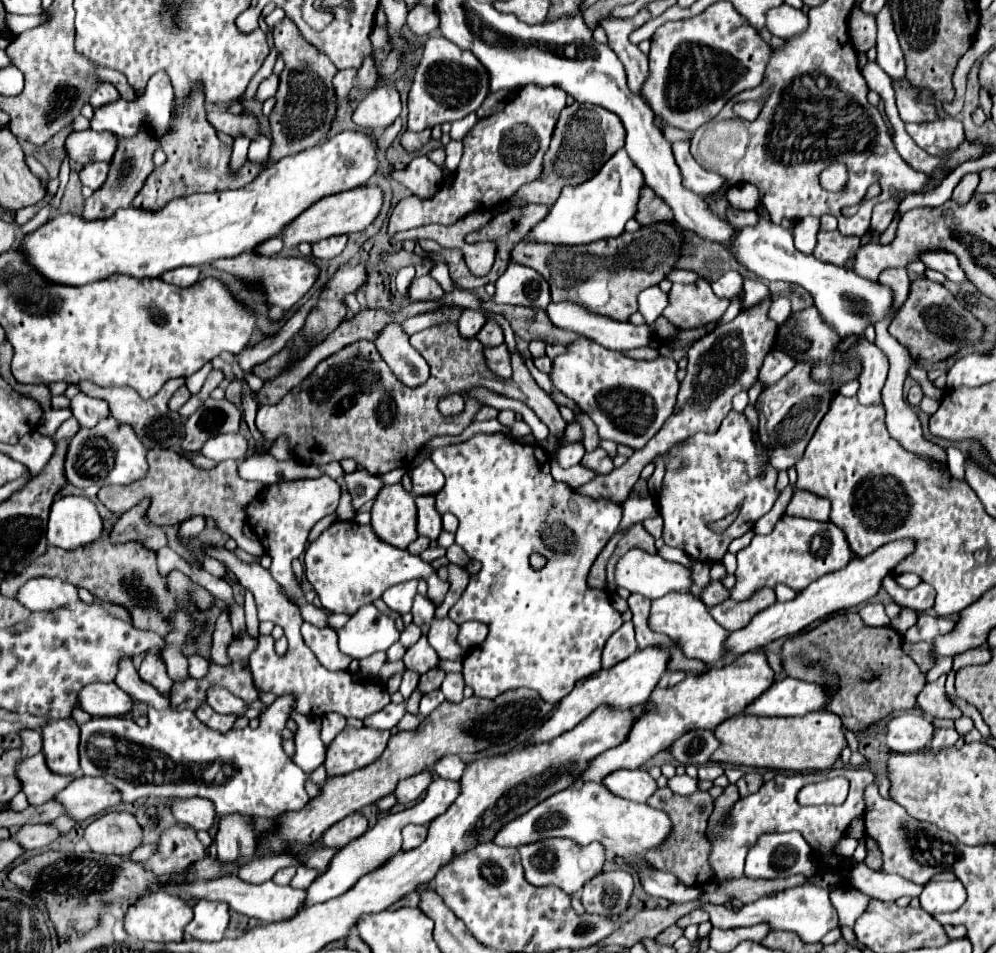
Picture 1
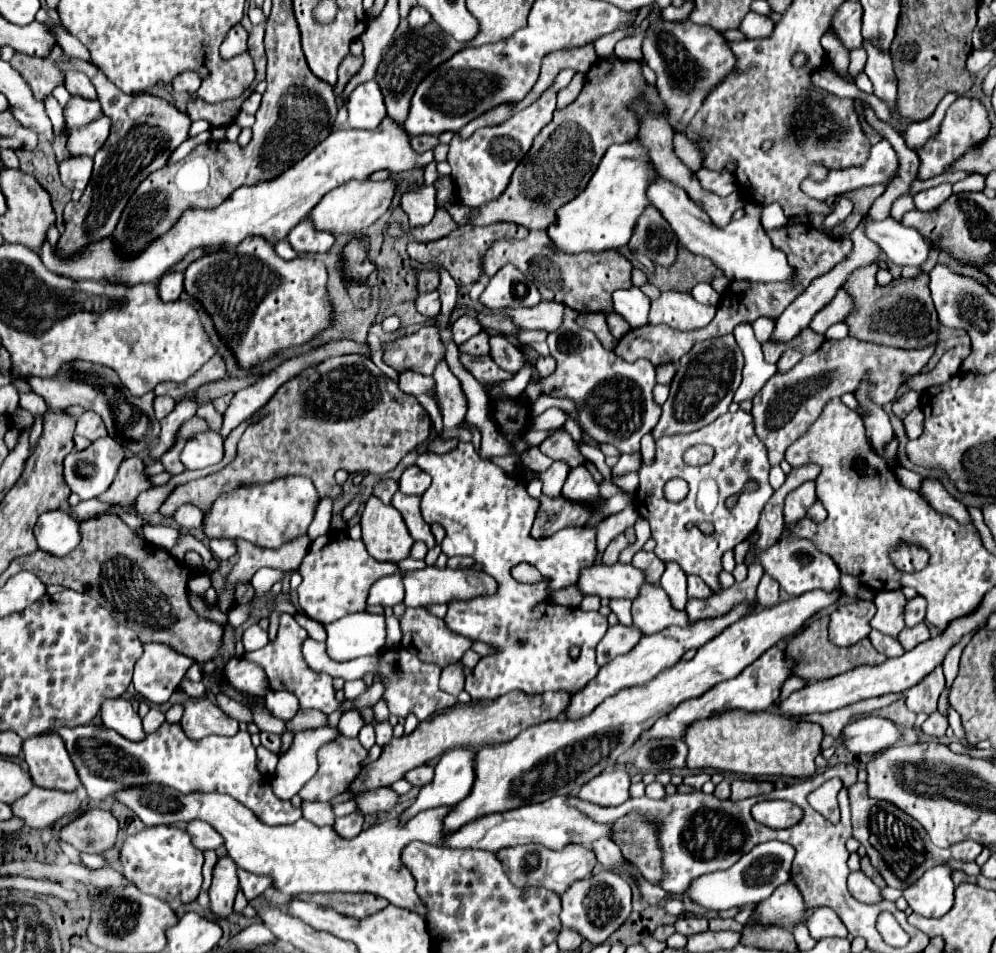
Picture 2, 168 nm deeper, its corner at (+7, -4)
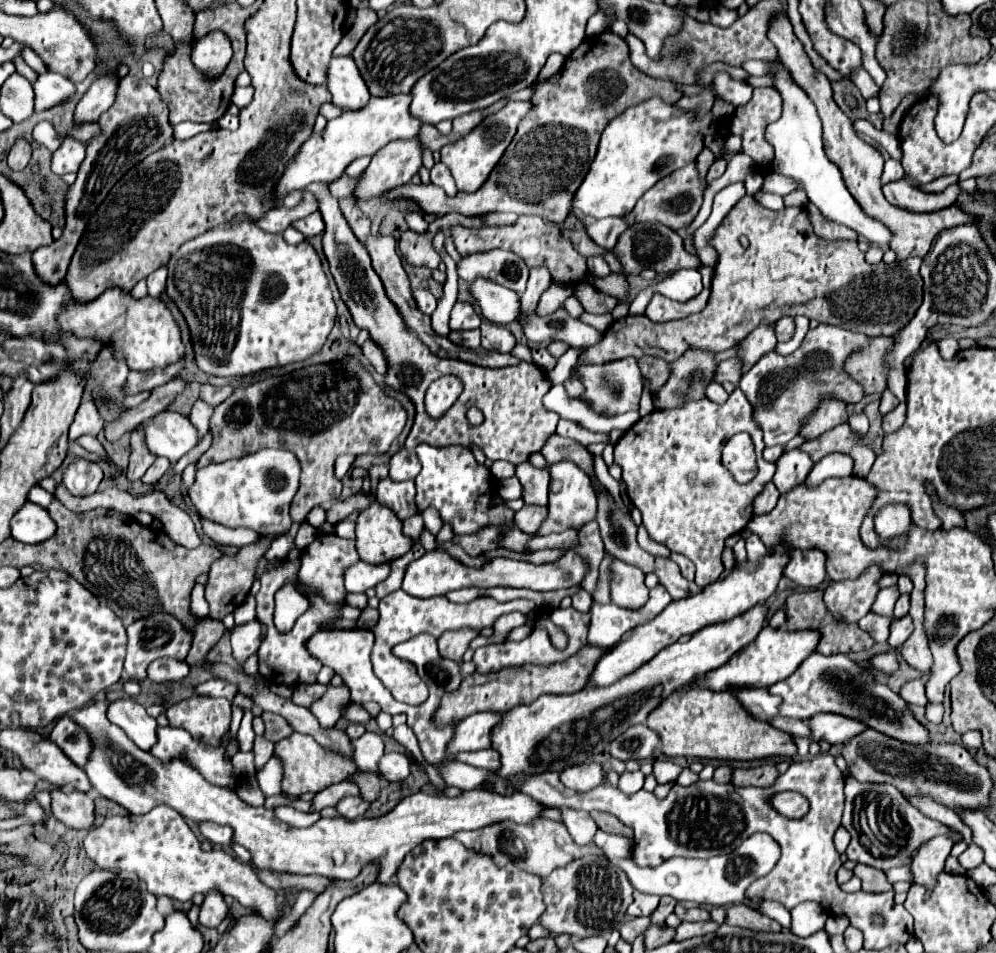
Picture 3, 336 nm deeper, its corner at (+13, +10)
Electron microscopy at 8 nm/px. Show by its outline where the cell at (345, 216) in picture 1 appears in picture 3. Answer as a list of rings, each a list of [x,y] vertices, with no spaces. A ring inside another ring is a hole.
[[[418,136],[386,144],[362,174],[354,196],[358,200],[378,198],[396,186],[408,184],[422,166],[422,150]]]

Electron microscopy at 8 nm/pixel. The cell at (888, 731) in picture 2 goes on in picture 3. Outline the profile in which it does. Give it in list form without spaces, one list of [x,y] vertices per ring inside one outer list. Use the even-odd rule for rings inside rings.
[[[816,714],[808,720],[810,738],[814,742],[828,742],[828,744],[844,744],[852,736],[858,736],[866,730],[866,726],[858,720],[850,720],[838,714]]]

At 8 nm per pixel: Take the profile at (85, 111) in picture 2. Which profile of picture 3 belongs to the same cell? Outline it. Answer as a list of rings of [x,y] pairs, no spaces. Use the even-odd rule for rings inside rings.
[[[56,72],[38,74],[38,78],[32,82],[32,88],[34,88],[34,110],[36,112],[56,106],[68,100],[76,92],[76,86],[68,78],[58,76]]]

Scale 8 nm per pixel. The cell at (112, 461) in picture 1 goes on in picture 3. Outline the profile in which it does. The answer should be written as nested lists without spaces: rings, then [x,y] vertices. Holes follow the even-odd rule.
[[[78,460],[64,470],[64,484],[72,496],[90,496],[98,490],[102,476],[102,468],[96,462]]]

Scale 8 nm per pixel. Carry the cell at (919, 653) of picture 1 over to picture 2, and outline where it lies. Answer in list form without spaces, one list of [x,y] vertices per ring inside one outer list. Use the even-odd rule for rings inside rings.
[[[872,630],[868,638],[872,638],[874,648],[876,648],[878,652],[886,654],[888,658],[896,658],[896,656],[902,656],[902,654],[906,652],[906,650],[900,646],[900,642],[898,642],[896,638],[892,638],[892,636],[884,636],[884,634],[880,634],[878,630]]]

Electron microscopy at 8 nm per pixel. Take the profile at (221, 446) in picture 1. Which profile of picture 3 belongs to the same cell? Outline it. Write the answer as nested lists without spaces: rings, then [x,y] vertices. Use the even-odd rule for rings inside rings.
[[[164,410],[144,424],[144,440],[156,458],[164,456],[174,464],[196,446],[198,432],[186,416]]]

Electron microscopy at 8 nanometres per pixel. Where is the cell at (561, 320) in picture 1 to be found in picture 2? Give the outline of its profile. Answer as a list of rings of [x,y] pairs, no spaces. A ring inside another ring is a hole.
[[[540,302],[532,308],[516,308],[504,310],[518,328],[522,330],[558,330],[564,322],[564,306],[558,302]]]

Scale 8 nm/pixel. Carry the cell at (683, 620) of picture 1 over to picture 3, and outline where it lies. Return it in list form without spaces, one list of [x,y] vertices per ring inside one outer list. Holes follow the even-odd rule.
[[[612,560],[610,564],[610,600],[622,608],[642,608],[648,600],[648,588],[640,568]]]

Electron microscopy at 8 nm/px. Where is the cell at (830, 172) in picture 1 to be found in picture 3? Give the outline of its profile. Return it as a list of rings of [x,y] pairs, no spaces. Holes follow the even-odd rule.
[[[770,172],[764,180],[766,180],[766,184],[764,184],[762,188],[764,188],[766,192],[774,192],[774,194],[780,194],[780,196],[786,196],[786,194],[790,194],[792,190],[798,188],[798,182],[796,182],[796,180],[788,178],[788,176],[782,176],[782,174],[778,174],[778,172]]]

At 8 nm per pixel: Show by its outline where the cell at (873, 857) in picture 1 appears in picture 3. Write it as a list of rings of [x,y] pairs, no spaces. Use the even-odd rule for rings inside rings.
[[[858,864],[854,868],[854,874],[862,880],[862,890],[864,892],[888,892],[888,890],[892,890],[892,884],[888,884],[882,870]]]

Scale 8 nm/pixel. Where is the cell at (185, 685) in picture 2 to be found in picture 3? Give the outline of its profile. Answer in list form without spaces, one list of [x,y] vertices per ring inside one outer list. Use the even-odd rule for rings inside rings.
[[[158,658],[148,668],[148,678],[154,682],[176,682],[190,672],[190,666],[184,660],[166,660]]]

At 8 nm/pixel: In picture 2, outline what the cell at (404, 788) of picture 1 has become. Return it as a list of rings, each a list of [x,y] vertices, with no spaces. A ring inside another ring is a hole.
[[[378,788],[358,796],[356,802],[362,814],[374,814],[380,810],[392,810],[398,804],[398,798],[400,796],[392,788]]]

